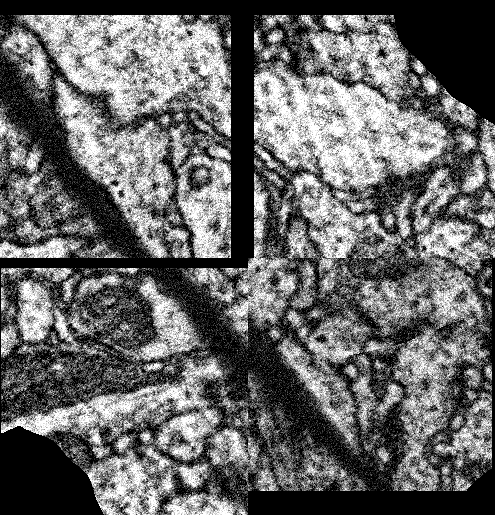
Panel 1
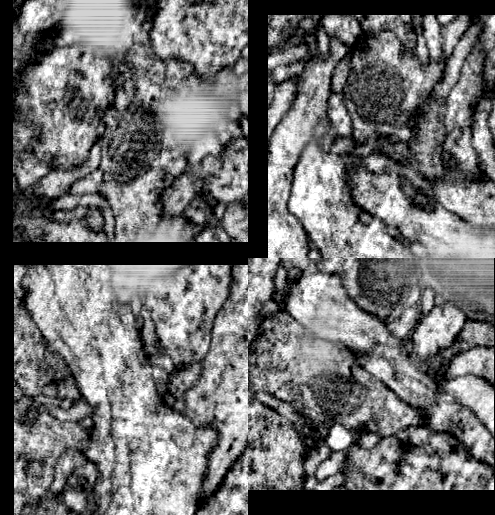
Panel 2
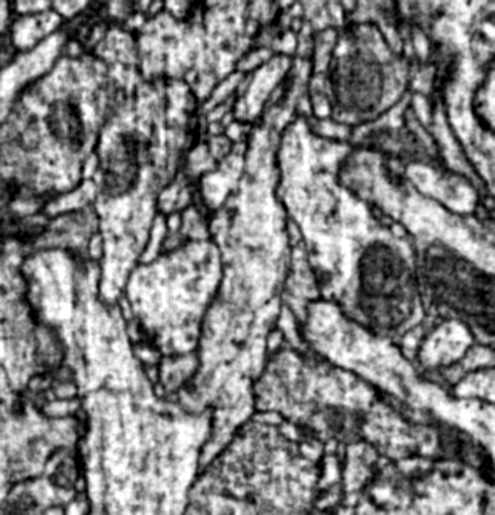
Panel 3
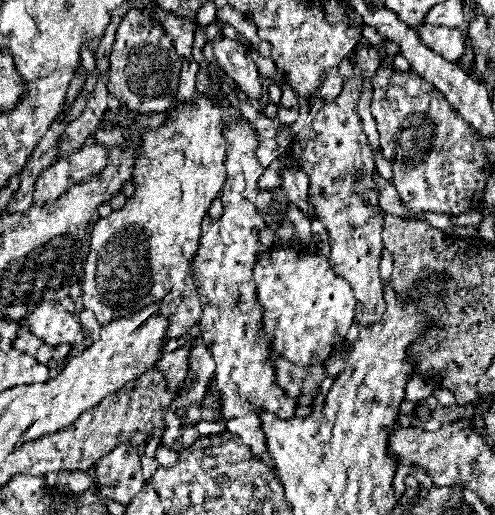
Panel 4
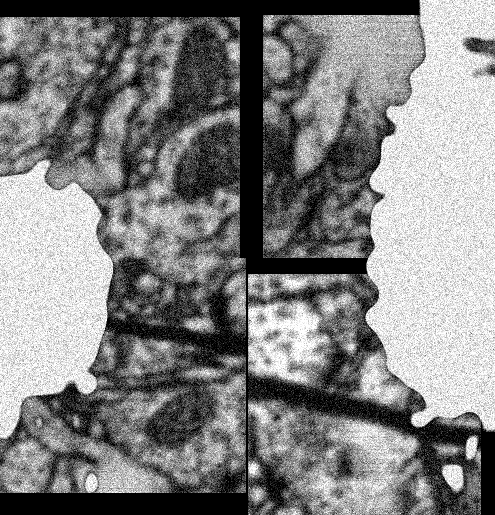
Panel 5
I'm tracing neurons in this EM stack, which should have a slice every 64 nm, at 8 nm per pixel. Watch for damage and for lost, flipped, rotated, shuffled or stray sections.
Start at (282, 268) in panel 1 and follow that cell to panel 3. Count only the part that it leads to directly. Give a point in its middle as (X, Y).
(215, 187)

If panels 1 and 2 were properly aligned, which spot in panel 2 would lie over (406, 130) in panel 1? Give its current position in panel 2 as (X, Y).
(27, 231)

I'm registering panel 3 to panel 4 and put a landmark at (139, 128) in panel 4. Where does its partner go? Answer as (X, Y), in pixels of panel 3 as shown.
(367, 141)

